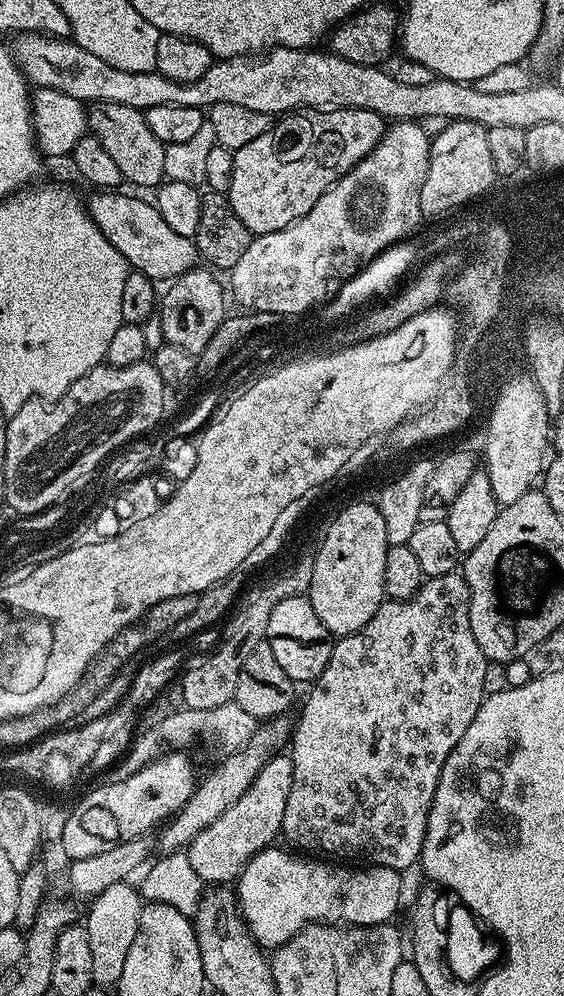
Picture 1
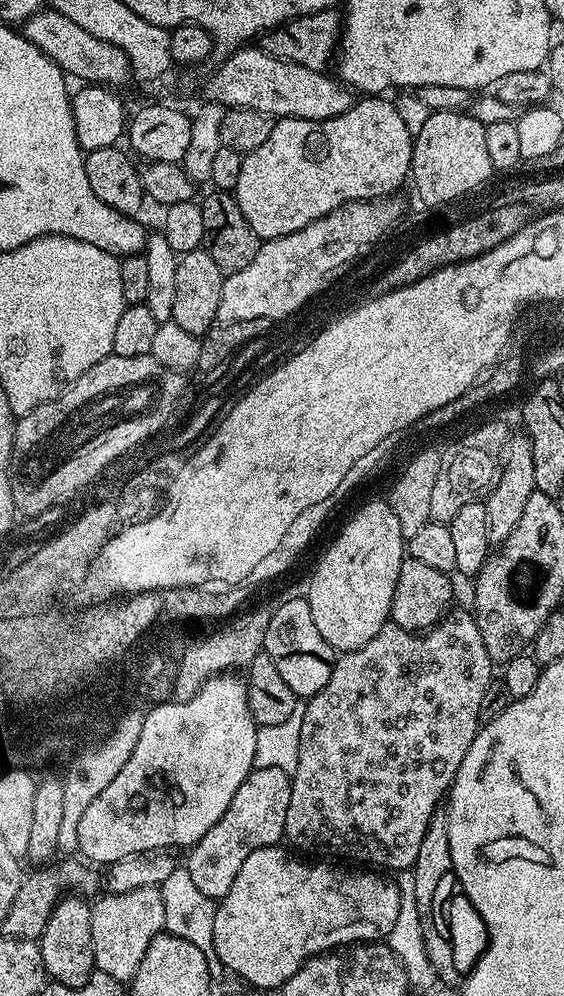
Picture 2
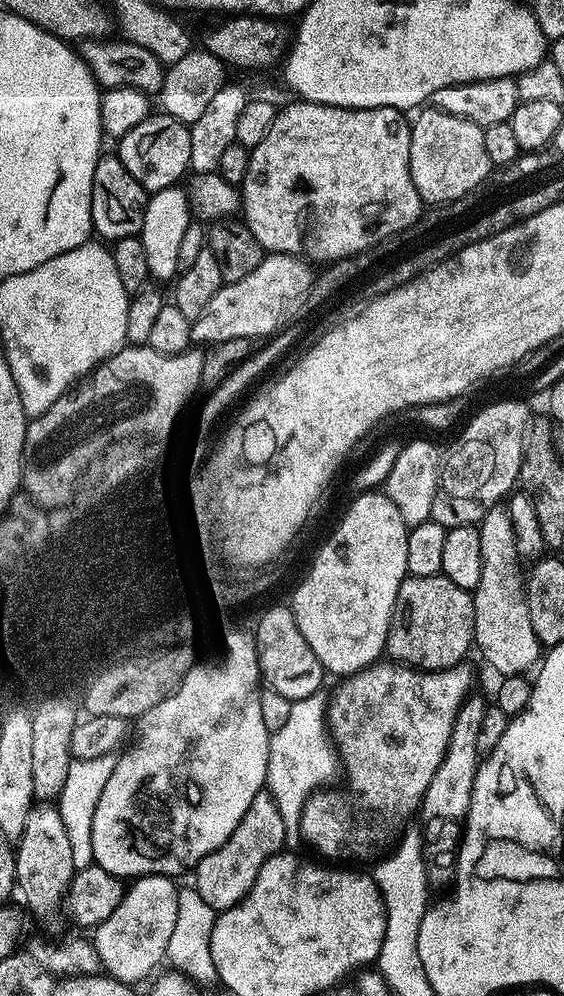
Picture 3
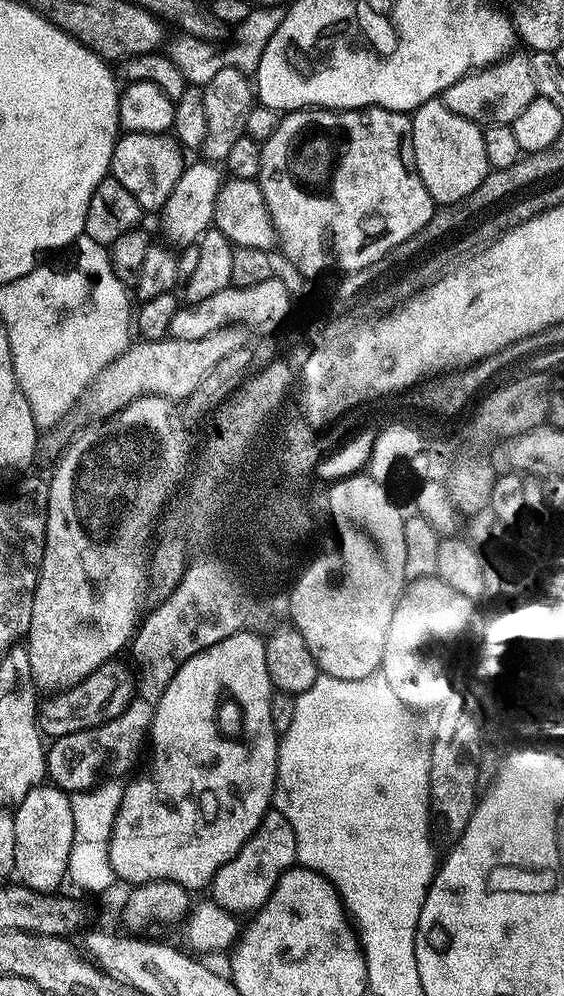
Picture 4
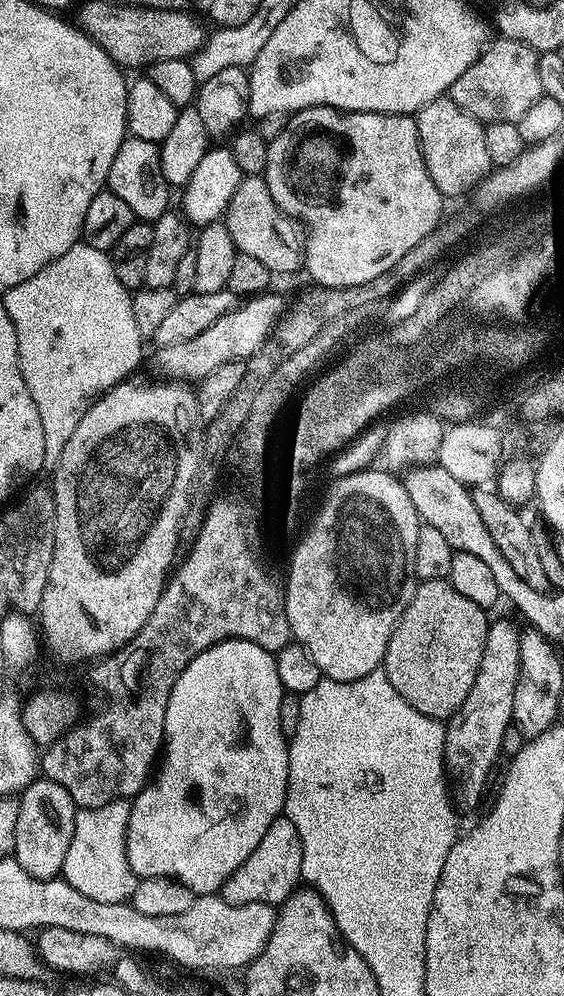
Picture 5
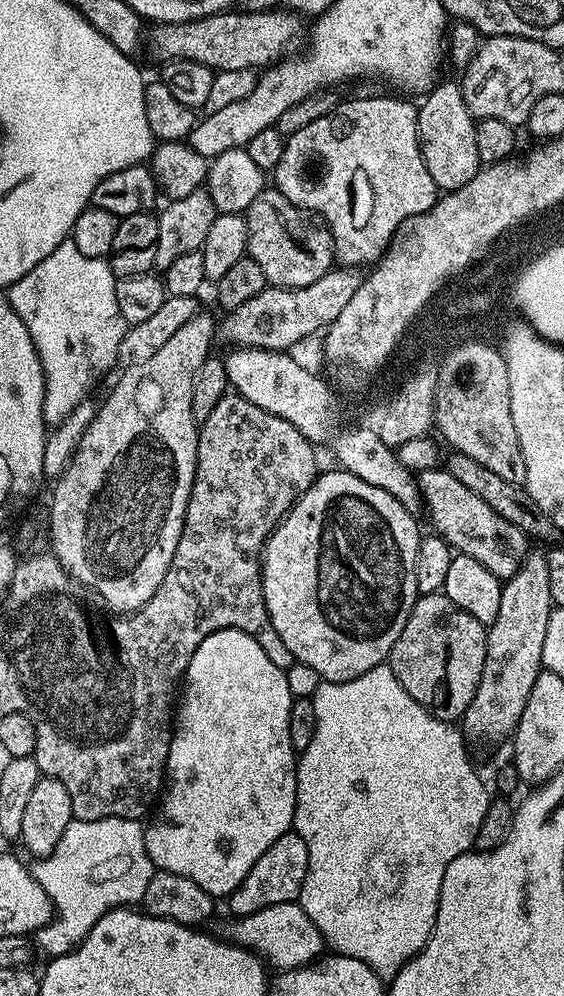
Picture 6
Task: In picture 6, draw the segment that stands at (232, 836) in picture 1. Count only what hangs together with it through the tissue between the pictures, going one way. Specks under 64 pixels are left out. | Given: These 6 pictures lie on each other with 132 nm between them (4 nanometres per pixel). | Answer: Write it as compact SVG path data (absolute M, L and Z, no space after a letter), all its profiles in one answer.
M294 830L282 834L258 862L246 874L246 878L234 889L231 896L227 897L226 904L232 911L233 917L254 914L260 910L266 910L268 906L278 906L279 904L290 904L299 901L300 891L304 885L304 879L308 873L308 863L310 854L306 850L306 842Z

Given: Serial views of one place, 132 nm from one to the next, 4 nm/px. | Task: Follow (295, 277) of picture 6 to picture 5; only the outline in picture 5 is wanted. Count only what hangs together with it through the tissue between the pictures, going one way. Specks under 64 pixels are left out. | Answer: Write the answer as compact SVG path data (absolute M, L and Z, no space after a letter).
M244 176L241 179L238 190L234 190L234 198L230 198L222 223L230 230L237 252L258 258L258 262L274 274L301 271L304 263L301 233L300 236L296 233L297 225L274 202L270 186L263 176Z

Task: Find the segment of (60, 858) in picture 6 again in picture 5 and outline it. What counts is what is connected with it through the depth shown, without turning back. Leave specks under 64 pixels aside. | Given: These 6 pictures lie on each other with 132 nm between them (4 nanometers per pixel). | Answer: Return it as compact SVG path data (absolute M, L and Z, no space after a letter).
M121 798L106 806L82 808L76 813L74 838L70 838L70 850L66 850L62 879L94 902L113 903L112 884L122 883L124 872L126 876L124 851L131 809L131 803Z

